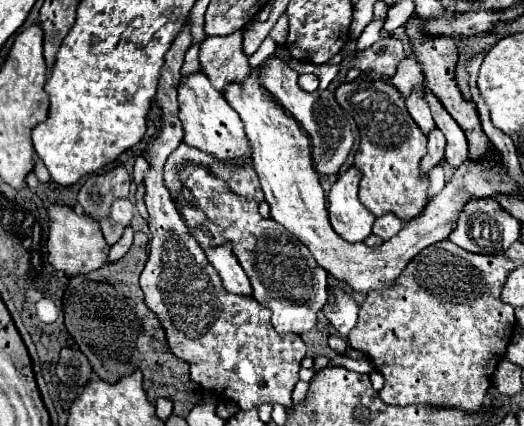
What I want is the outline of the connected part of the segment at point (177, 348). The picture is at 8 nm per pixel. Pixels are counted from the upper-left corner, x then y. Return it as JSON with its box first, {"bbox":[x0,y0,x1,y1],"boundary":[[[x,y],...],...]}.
{"bbox":[140,24,306,410],"boundary":[[[186,24],[180,32],[180,36],[174,40],[172,48],[164,56],[164,66],[160,70],[158,78],[158,90],[156,90],[156,104],[162,110],[162,126],[152,144],[146,144],[142,150],[142,156],[148,162],[148,170],[144,174],[146,184],[146,208],[148,208],[148,228],[150,228],[150,252],[148,262],[140,274],[140,288],[144,292],[146,306],[158,316],[170,352],[190,364],[190,380],[200,384],[204,390],[212,390],[222,400],[232,400],[238,404],[240,410],[250,410],[260,406],[262,402],[278,402],[282,406],[292,406],[292,388],[298,382],[298,370],[300,360],[306,356],[306,344],[296,334],[278,334],[270,324],[270,312],[262,304],[258,304],[254,298],[242,298],[236,294],[230,294],[220,284],[220,276],[216,276],[216,270],[208,262],[204,250],[196,242],[196,238],[190,234],[184,222],[180,222],[180,216],[176,212],[176,206],[170,198],[168,188],[164,186],[162,172],[166,158],[180,146],[184,130],[178,120],[178,102],[176,102],[176,88],[180,80],[180,68],[184,64],[184,54],[190,48],[190,24]]]}

